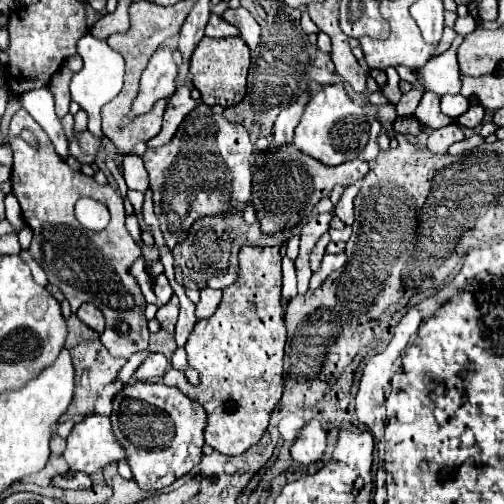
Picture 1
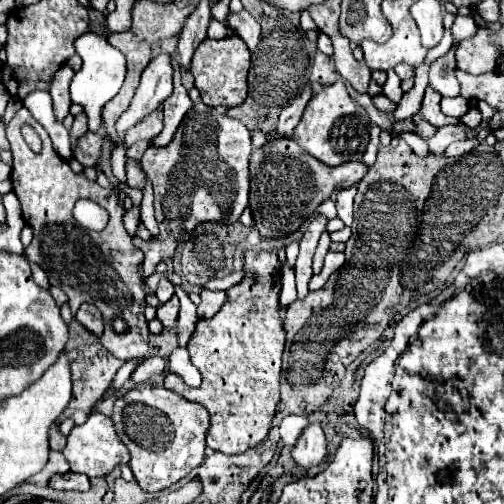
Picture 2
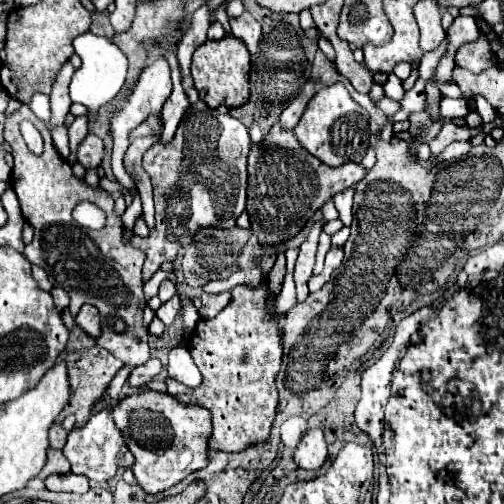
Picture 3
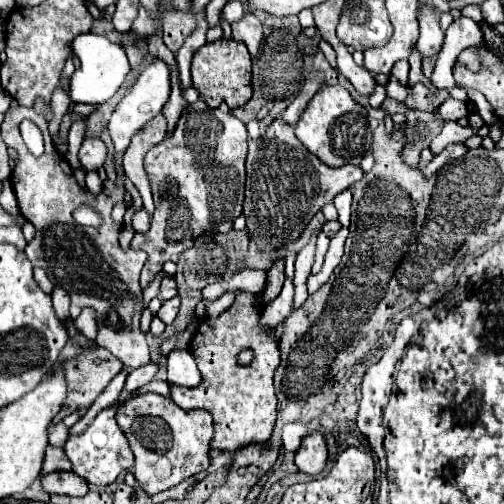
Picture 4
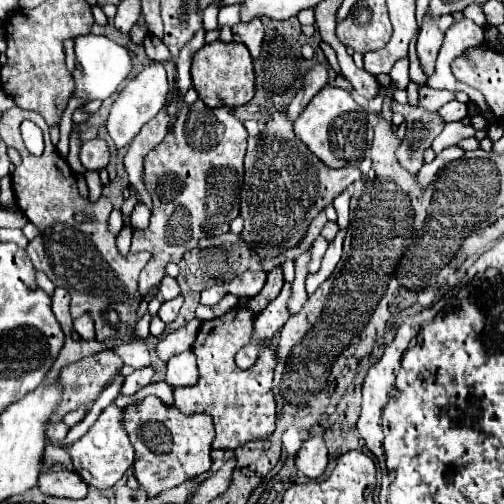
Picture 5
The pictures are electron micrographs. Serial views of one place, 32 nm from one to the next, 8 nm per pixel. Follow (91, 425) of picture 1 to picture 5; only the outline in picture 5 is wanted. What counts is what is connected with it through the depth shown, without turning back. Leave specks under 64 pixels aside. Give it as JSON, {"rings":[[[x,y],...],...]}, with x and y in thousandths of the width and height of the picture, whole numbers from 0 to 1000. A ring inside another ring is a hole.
{"rings":[[[218,802],[187,837],[187,845],[151,877],[131,885],[143,917],[147,917],[147,937],[167,948],[171,960],[190,964],[190,968],[222,968],[246,937],[266,921],[266,889],[254,873],[254,861],[242,845],[242,810],[230,802]]]}

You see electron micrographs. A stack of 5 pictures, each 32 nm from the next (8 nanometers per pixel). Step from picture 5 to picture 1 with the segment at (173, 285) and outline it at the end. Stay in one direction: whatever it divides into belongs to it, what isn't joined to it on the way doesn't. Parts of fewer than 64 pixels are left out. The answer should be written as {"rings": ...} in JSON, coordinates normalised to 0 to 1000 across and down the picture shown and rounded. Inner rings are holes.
{"rings":[[[317,544],[317,548],[310,548],[310,560],[306,560],[306,583],[310,583],[310,591],[313,591],[313,603],[321,607],[321,603],[329,603],[337,591],[341,591],[341,571],[337,571],[337,563],[333,563],[333,556],[329,556],[329,548],[325,544]]]}

